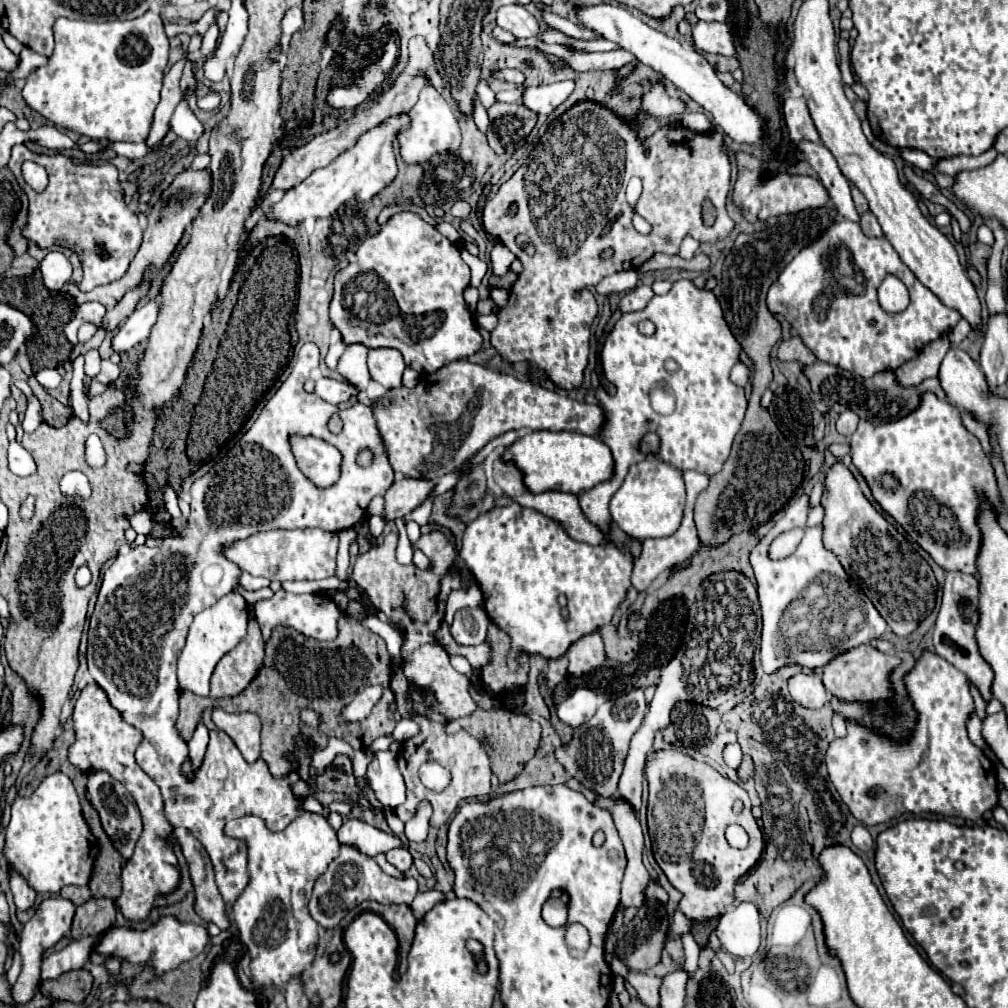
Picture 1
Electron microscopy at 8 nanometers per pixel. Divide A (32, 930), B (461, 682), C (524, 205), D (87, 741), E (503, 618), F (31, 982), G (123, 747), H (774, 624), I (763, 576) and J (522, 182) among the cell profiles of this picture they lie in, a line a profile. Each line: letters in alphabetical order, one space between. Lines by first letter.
A F
B
C J
D G
E
H I

